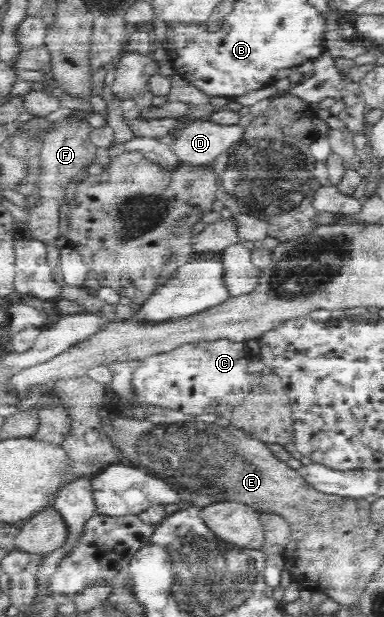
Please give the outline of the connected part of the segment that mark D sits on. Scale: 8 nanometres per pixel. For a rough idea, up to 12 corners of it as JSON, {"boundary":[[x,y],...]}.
{"boundary":[[189,122],[170,146],[187,165],[211,164],[244,132]]}

